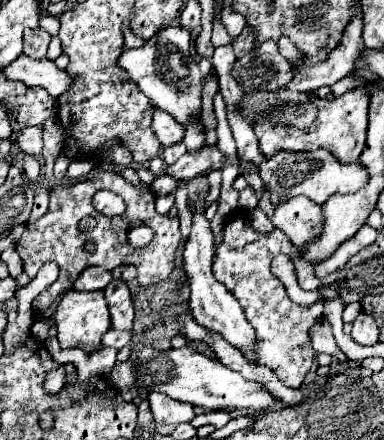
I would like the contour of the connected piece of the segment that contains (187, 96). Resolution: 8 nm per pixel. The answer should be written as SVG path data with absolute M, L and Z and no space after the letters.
M174 25L160 29L150 41L146 41L146 45L126 49L120 55L118 65L128 71L130 79L142 89L142 93L146 93L152 105L170 113L180 125L186 127L192 121L202 123L202 75L190 51L190 33L186 29Z

